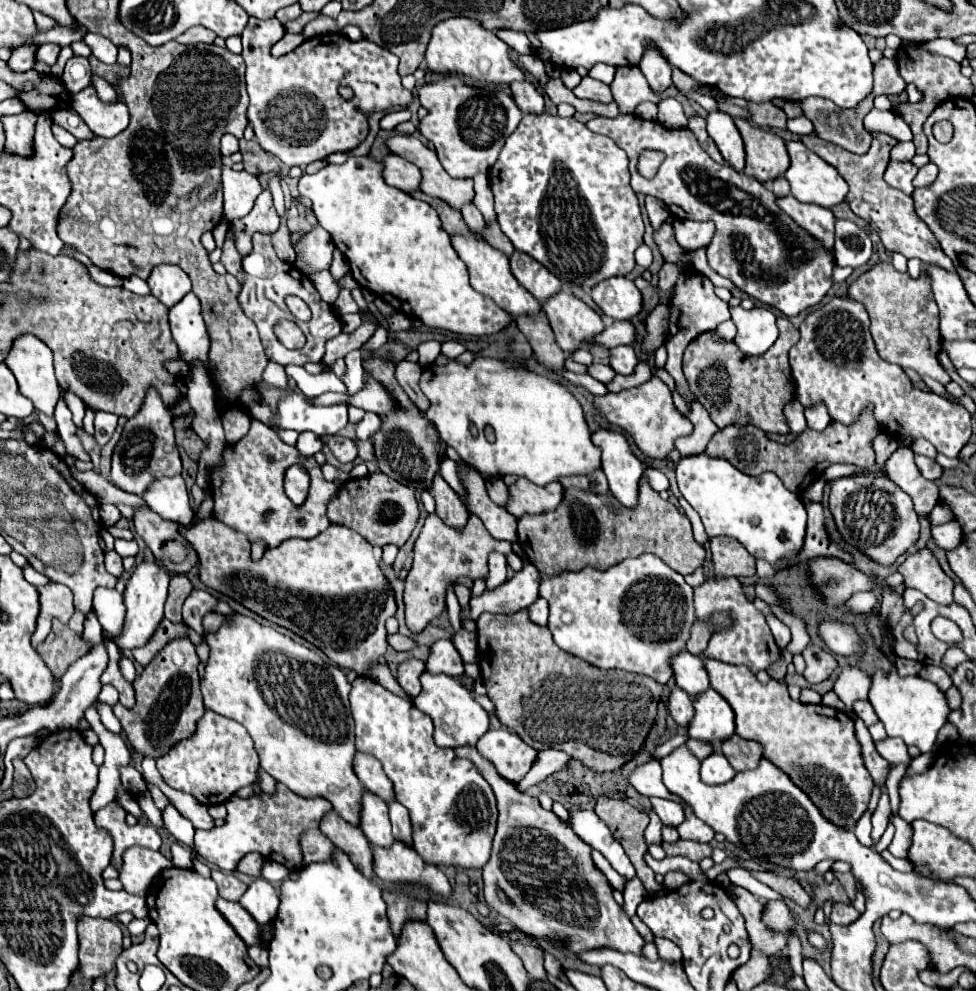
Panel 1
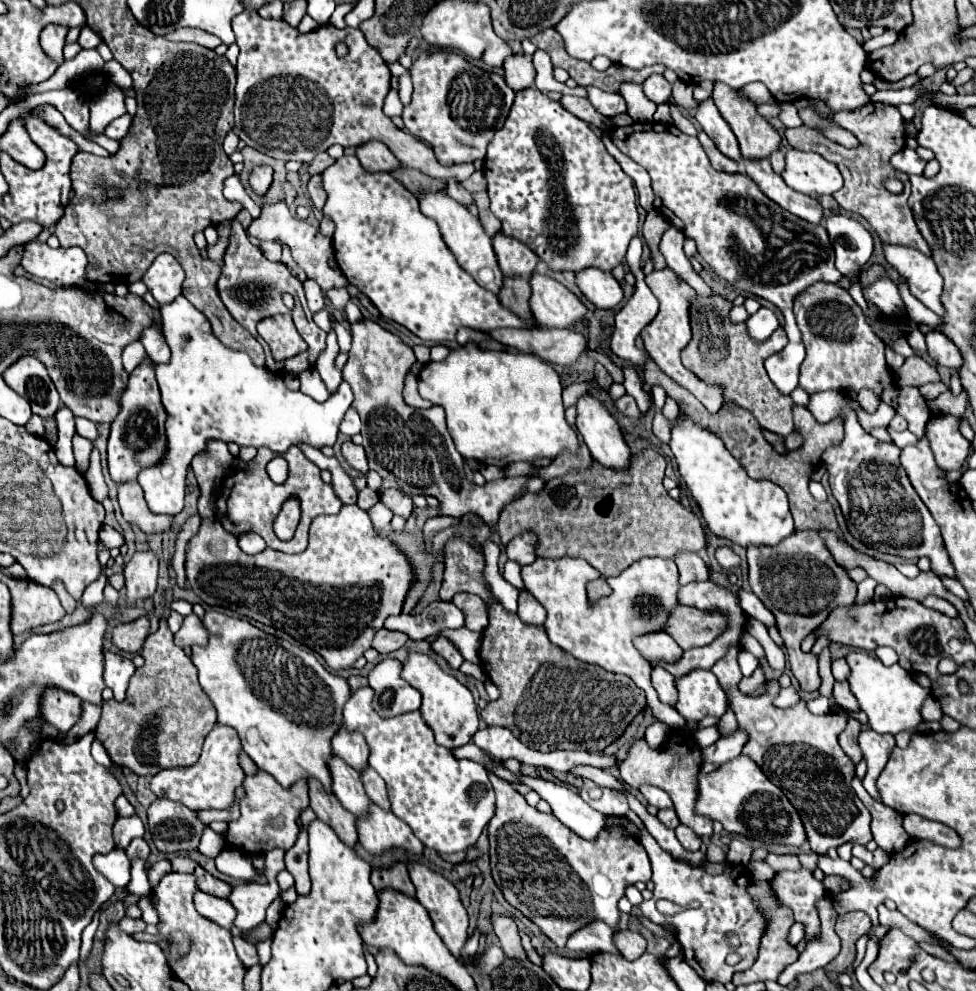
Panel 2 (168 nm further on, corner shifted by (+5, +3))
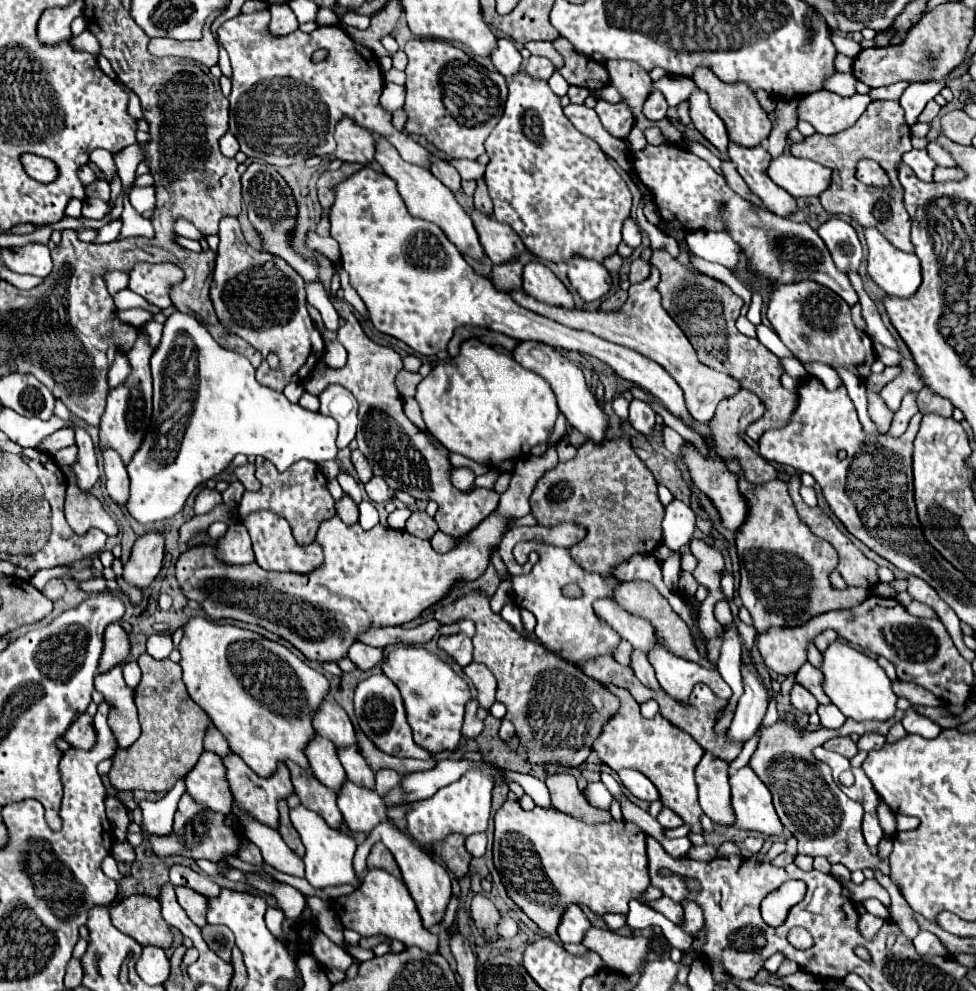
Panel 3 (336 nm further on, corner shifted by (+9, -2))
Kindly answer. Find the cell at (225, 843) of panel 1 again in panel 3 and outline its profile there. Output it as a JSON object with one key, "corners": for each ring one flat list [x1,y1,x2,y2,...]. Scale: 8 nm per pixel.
{"corners":[[231,753,229,757,223,757,223,763,227,767,227,779,231,783,231,791,235,797,235,803,239,807,241,813,251,815,253,819,257,819,259,823,271,827,271,829,279,829,279,809,277,803,281,799,287,799,293,791,293,783,291,783,291,773,287,769,287,765,279,765,275,777,259,777,257,773,253,773,253,769,249,769,235,753]]}

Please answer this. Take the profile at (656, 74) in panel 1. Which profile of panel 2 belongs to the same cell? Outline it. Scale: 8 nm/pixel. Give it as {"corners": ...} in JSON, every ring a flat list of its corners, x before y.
{"corners":[[653,74,643,82,645,96,655,104,667,104,671,100,671,84,661,76]]}

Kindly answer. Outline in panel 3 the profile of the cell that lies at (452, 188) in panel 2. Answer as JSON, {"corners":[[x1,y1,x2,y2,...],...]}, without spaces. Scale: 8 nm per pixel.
{"corners":[[433,155,433,159,431,159,431,173,449,189,449,191,453,191,453,193,457,193,459,189,461,189,461,177,459,177,459,173,451,167,451,165,447,165,447,161,443,161,443,159,439,159,439,157,435,157]]}

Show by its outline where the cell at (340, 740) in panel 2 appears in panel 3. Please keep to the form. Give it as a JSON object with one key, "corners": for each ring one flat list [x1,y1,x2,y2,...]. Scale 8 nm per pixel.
{"corners":[[327,699,323,703,323,709,319,709,315,715,315,731,321,737,333,741,337,749,355,745,355,729,351,725,351,719,347,717,345,709,333,699]]}

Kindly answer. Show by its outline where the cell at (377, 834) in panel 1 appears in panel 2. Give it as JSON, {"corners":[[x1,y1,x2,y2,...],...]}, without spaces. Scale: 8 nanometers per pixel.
{"corners":[[331,752,329,758,329,772,331,772,331,788,333,794,339,798,339,802,355,816,367,816,369,808,369,796,363,790,361,776,355,768,351,768,345,760,339,760,335,752]]}

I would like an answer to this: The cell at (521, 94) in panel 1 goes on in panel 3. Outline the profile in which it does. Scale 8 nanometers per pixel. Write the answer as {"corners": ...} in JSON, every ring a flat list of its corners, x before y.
{"corners":[[499,39,497,41,497,49,491,55,491,61,493,61,495,69,505,79,511,79,515,73,519,73,523,69,523,57,521,57,519,49,509,39]]}

